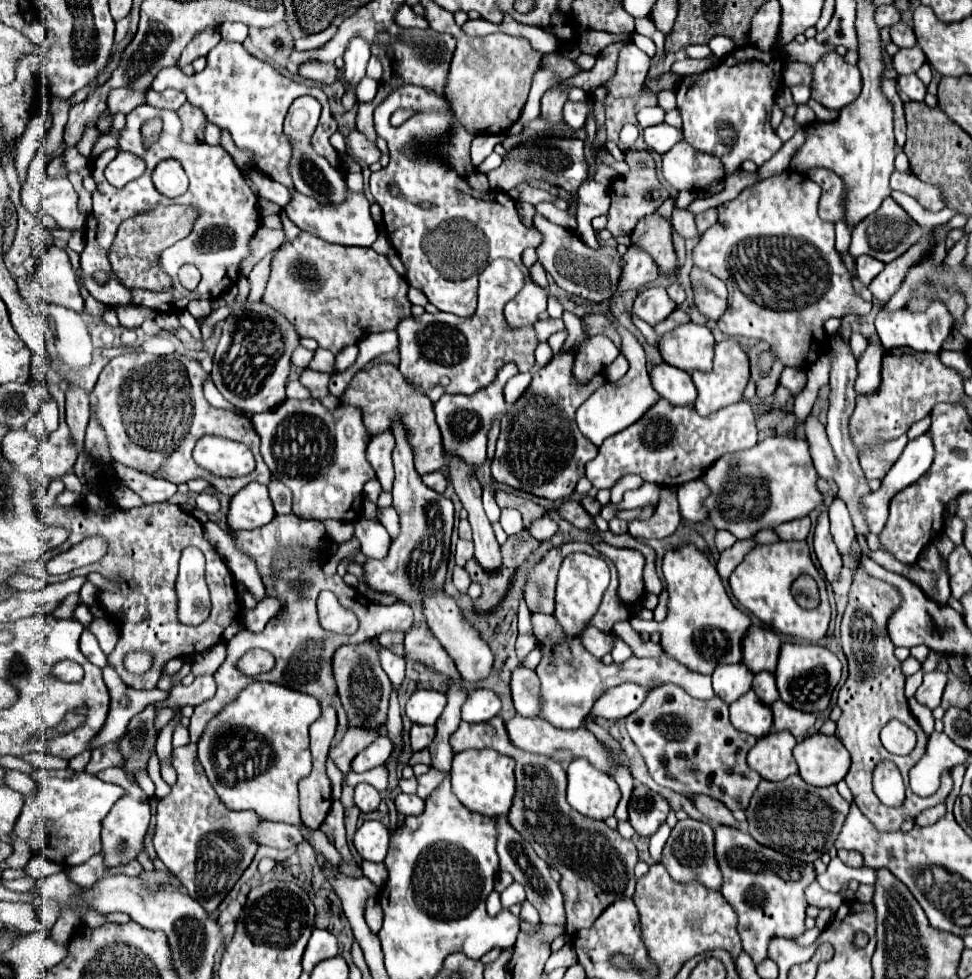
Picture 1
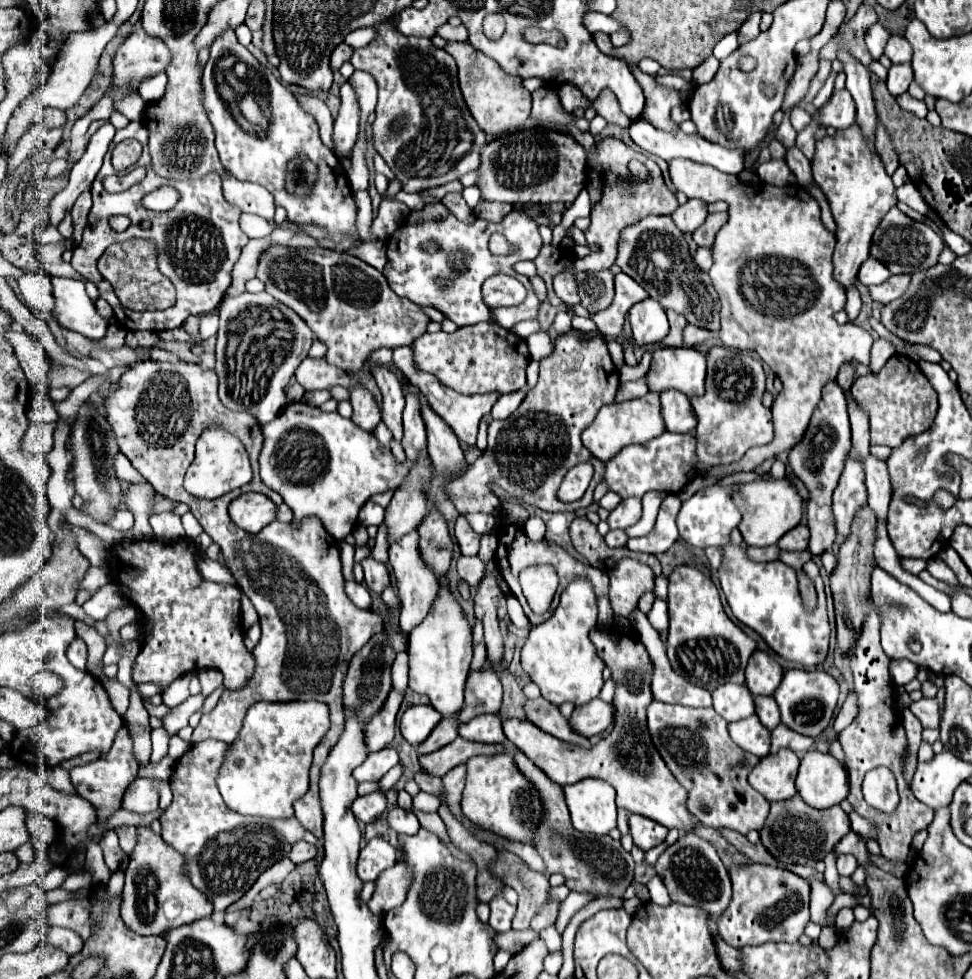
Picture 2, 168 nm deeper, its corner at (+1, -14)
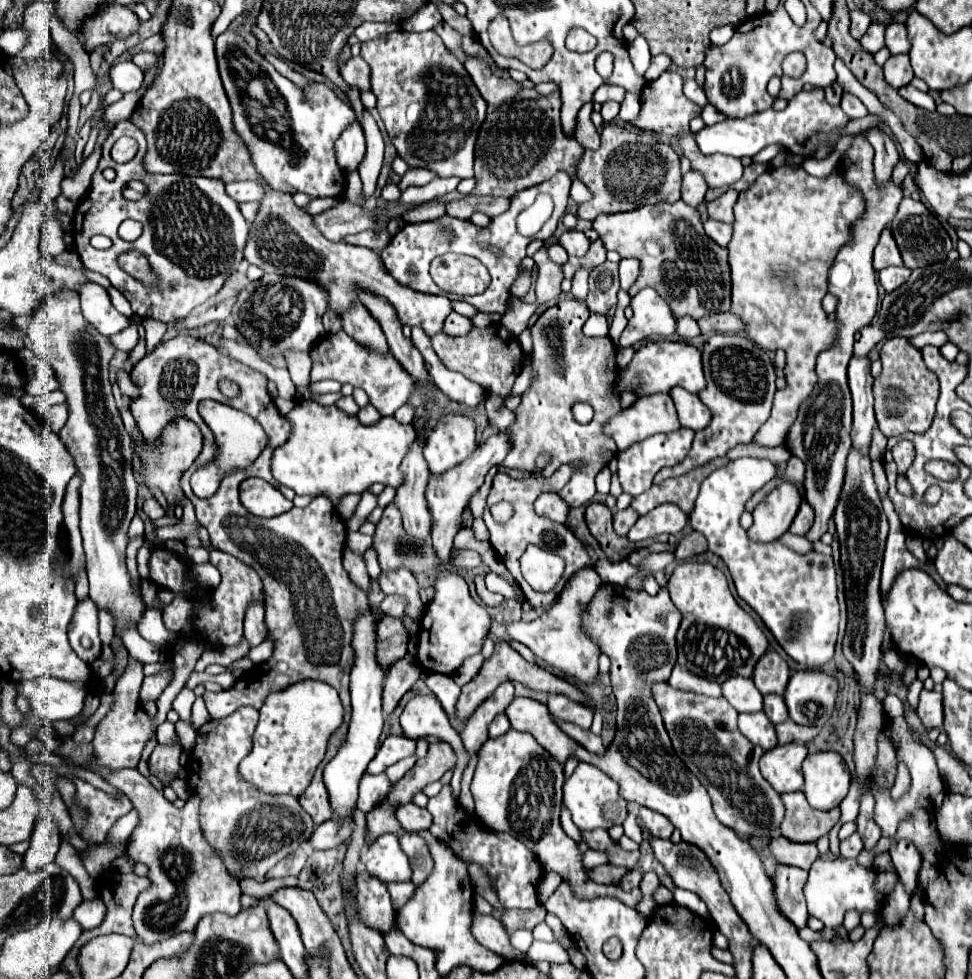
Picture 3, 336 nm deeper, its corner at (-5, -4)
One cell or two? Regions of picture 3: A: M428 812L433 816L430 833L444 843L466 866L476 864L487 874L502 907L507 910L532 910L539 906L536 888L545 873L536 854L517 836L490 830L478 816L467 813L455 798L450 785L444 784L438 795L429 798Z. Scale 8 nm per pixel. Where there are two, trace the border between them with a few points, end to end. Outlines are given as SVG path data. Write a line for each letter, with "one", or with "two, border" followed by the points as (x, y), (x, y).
A: one

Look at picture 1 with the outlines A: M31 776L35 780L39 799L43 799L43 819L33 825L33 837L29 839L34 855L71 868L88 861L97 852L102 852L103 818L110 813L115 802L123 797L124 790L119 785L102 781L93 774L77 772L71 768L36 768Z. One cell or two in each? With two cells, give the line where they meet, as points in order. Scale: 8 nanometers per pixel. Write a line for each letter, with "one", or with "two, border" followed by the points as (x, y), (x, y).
A: one

